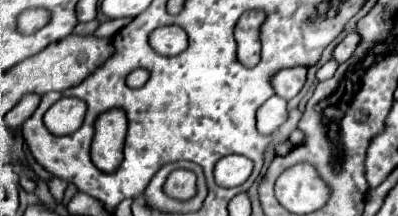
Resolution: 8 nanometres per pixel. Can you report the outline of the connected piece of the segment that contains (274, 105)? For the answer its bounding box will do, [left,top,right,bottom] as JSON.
[257,96,287,134]

